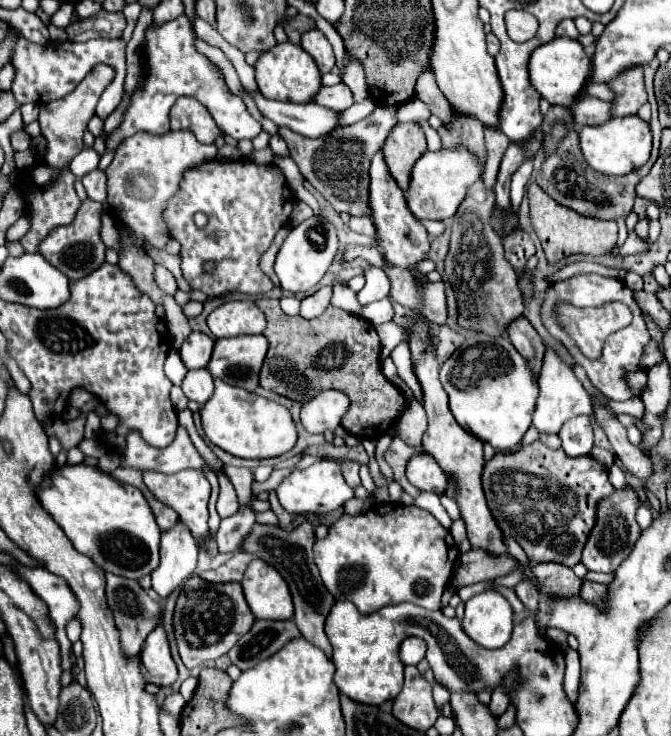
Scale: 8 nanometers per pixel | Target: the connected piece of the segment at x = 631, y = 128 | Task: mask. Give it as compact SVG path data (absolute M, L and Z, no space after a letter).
M638 115L612 117L608 123L580 129L580 151L584 155L584 161L594 171L600 171L604 175L626 175L628 171L642 167L650 157L650 149L652 149L650 127Z

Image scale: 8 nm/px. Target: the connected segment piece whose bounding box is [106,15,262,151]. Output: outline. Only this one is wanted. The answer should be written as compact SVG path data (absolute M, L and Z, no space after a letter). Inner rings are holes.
M186 15L176 17L174 21L168 21L160 27L150 25L144 33L142 41L142 57L146 65L146 79L142 87L138 87L132 97L130 105L124 111L124 121L108 135L106 147L110 151L116 151L122 139L138 133L138 131L152 131L156 135L162 135L168 131L168 111L174 105L178 97L194 97L198 99L204 107L208 107L210 115L214 117L216 125L222 129L224 135L234 137L236 141L240 139L254 139L260 131L262 125L248 113L244 101L230 93L222 69L214 65L206 55L202 55L194 41L198 35L194 33L194 27Z

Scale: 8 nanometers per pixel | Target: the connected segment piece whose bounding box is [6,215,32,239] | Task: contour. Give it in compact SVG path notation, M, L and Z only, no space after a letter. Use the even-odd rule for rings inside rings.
M22 215L10 229L8 229L8 233L6 233L6 239L20 239L22 235L26 235L28 233L28 229L30 229L30 219L26 217L26 215Z

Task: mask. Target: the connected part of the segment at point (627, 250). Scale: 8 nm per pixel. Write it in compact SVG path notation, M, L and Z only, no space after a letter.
M632 230L628 232L628 237L625 243L618 247L614 247L610 252L612 256L635 255L647 252L650 245L645 243L641 238Z

